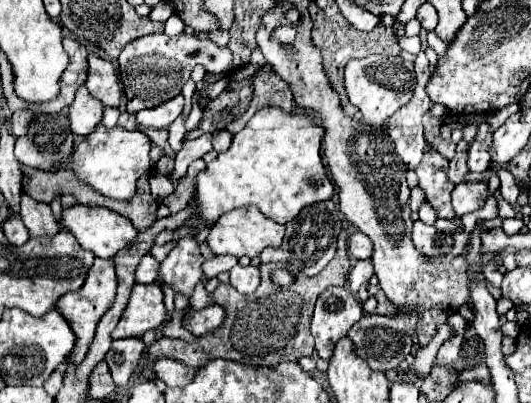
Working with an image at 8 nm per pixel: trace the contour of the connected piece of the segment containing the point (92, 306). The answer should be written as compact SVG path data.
M95 259L89 275L87 275L87 281L85 285L79 289L79 291L73 291L73 293L67 293L63 295L59 301L57 301L57 309L63 313L63 317L67 317L67 321L71 323L75 335L77 335L77 343L75 343L75 349L73 349L73 355L71 355L71 363L75 361L83 361L85 353L87 353L87 347L95 335L95 327L99 323L99 319L103 317L105 309L109 309L109 305L113 303L113 297L115 297L115 287L117 287L117 277L115 277L115 265L113 265L113 259Z

